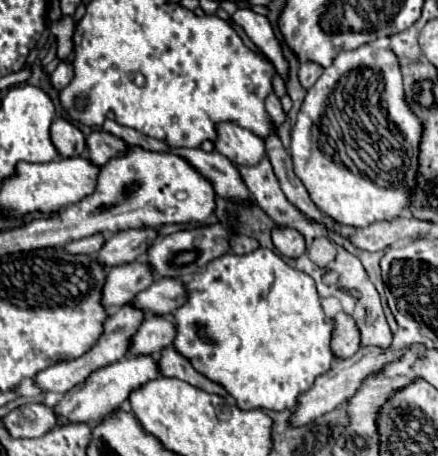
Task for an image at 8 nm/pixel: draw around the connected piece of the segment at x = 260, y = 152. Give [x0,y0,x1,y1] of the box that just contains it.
[215,123,265,165]

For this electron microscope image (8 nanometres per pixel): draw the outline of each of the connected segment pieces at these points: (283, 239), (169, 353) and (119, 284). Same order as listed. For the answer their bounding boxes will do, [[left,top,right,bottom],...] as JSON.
[[271,227,305,257],[157,347,227,395],[101,263,153,309]]

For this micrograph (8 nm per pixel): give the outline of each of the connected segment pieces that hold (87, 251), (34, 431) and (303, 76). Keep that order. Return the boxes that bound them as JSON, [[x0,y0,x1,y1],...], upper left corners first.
[[65,235,105,255],[3,403,57,439],[299,63,323,89]]

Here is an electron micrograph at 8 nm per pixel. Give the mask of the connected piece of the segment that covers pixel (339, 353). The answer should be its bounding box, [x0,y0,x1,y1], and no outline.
[331,313,359,359]

